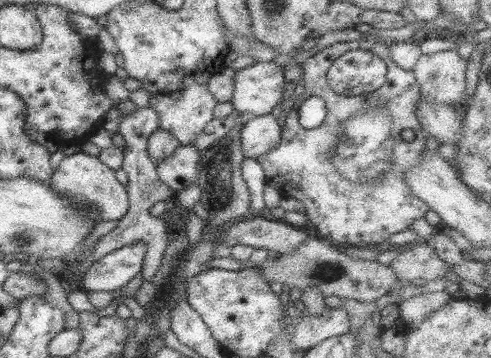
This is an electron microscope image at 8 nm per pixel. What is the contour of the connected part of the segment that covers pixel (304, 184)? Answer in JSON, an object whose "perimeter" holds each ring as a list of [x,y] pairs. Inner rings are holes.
{"perimeter":[[[361,38],[358,41],[336,43],[335,45],[330,45],[330,47],[324,47],[322,51],[318,51],[316,55],[308,57],[308,59],[302,63],[302,66],[304,67],[303,79],[305,91],[295,100],[296,103],[292,112],[287,115],[286,125],[281,131],[280,143],[274,150],[264,155],[260,155],[255,159],[265,171],[267,185],[276,189],[276,191],[280,193],[281,197],[294,197],[294,199],[302,201],[310,226],[313,226],[316,231],[322,235],[325,241],[328,241],[335,246],[346,244],[375,246],[378,245],[378,243],[384,243],[386,238],[390,237],[390,235],[408,229],[408,225],[412,223],[412,219],[420,219],[420,217],[424,218],[429,210],[428,204],[425,204],[420,200],[420,198],[417,198],[414,195],[414,192],[410,190],[410,186],[406,184],[406,180],[404,180],[404,173],[408,171],[410,167],[418,165],[418,159],[420,159],[422,151],[426,148],[426,136],[424,136],[425,133],[423,132],[422,127],[420,127],[418,123],[414,125],[414,121],[410,121],[410,119],[414,117],[414,113],[416,114],[416,103],[418,103],[418,99],[421,97],[421,93],[418,93],[418,82],[416,81],[416,78],[414,79],[414,72],[412,73],[412,70],[406,70],[406,75],[404,75],[404,77],[406,77],[406,89],[392,89],[392,87],[386,85],[384,89],[378,88],[375,92],[346,97],[338,95],[334,90],[332,90],[332,88],[330,88],[330,86],[328,86],[326,75],[334,61],[339,59],[344,55],[344,53],[358,49],[374,53],[377,57],[386,61],[388,67],[390,67],[390,71],[392,71],[392,77],[398,77],[398,75],[394,73],[394,71],[398,71],[398,69],[396,69],[396,67],[392,69],[389,43],[382,44],[380,42],[370,42],[369,40],[364,41],[364,39]],[[386,91],[390,91],[390,95],[398,95],[398,97],[394,97],[394,99],[388,97],[388,99],[384,99],[382,95],[384,95]],[[312,96],[318,96],[324,99],[327,106],[327,117],[320,127],[308,130],[300,126],[298,109],[309,97]],[[385,101],[390,101],[390,103],[394,103],[394,105],[396,105],[396,101],[406,103],[406,105],[404,105],[404,115],[408,115],[408,121],[410,121],[412,125],[408,125],[408,127],[394,127],[394,145],[392,145],[392,155],[390,155],[390,161],[392,161],[390,172],[388,172],[383,179],[380,179],[380,182],[378,183],[359,186],[354,182],[344,179],[344,177],[340,177],[338,169],[334,167],[333,153],[338,149],[336,146],[336,140],[338,140],[338,134],[342,132],[344,121],[357,115],[362,109],[375,109],[376,107],[382,107],[385,104]],[[404,129],[410,129],[410,132],[414,131],[414,141],[404,141],[404,139],[400,137],[400,133],[402,133],[402,131],[404,132]]]}

